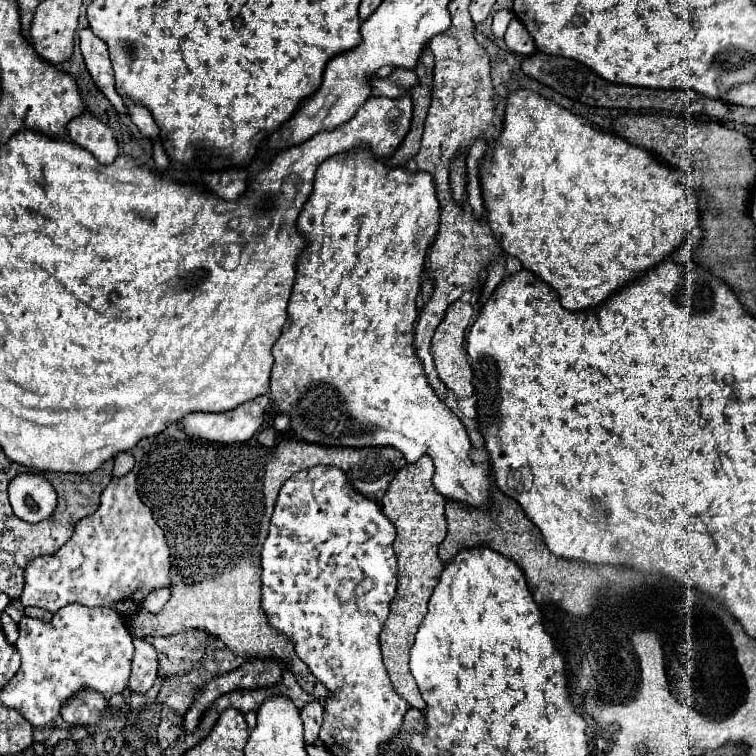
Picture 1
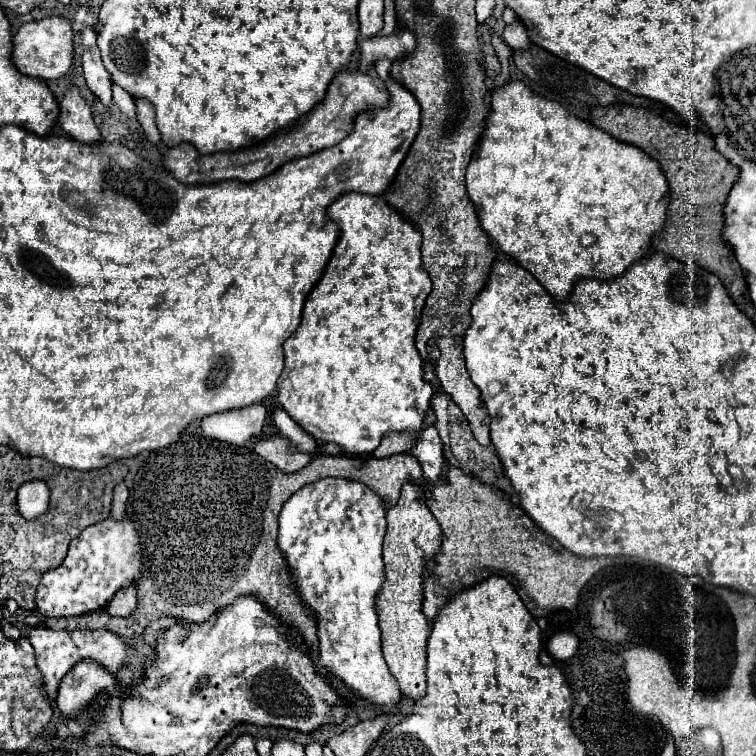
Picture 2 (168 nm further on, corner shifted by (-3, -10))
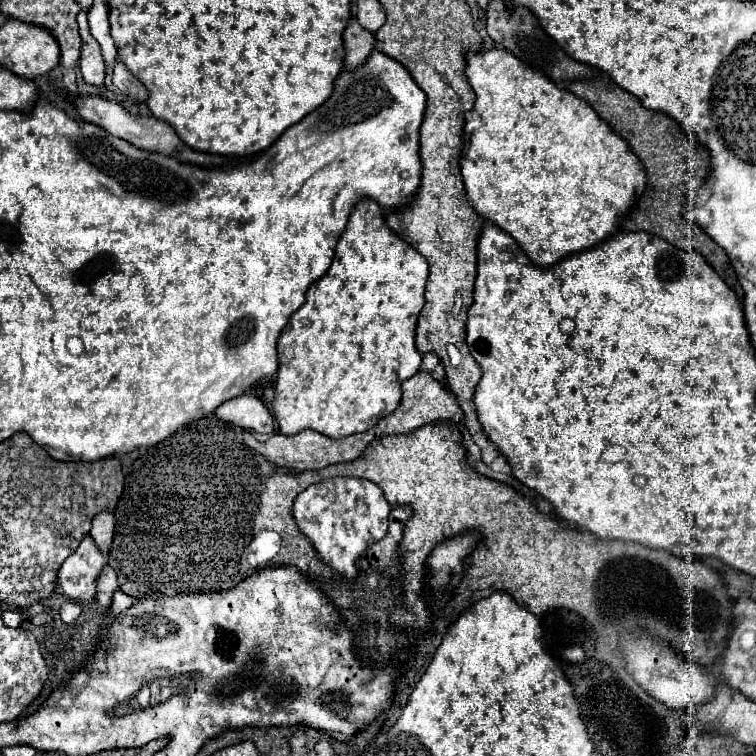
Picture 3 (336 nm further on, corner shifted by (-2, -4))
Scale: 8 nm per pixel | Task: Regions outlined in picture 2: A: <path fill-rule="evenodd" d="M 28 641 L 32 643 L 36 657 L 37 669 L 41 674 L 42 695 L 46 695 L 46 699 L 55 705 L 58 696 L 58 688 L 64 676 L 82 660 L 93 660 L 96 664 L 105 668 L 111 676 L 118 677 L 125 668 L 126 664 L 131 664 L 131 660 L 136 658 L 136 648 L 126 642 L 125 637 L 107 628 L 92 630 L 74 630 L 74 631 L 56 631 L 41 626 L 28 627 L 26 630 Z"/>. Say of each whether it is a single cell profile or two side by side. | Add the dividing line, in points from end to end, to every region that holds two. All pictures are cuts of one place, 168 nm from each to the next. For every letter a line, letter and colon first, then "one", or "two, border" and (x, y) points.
A: one

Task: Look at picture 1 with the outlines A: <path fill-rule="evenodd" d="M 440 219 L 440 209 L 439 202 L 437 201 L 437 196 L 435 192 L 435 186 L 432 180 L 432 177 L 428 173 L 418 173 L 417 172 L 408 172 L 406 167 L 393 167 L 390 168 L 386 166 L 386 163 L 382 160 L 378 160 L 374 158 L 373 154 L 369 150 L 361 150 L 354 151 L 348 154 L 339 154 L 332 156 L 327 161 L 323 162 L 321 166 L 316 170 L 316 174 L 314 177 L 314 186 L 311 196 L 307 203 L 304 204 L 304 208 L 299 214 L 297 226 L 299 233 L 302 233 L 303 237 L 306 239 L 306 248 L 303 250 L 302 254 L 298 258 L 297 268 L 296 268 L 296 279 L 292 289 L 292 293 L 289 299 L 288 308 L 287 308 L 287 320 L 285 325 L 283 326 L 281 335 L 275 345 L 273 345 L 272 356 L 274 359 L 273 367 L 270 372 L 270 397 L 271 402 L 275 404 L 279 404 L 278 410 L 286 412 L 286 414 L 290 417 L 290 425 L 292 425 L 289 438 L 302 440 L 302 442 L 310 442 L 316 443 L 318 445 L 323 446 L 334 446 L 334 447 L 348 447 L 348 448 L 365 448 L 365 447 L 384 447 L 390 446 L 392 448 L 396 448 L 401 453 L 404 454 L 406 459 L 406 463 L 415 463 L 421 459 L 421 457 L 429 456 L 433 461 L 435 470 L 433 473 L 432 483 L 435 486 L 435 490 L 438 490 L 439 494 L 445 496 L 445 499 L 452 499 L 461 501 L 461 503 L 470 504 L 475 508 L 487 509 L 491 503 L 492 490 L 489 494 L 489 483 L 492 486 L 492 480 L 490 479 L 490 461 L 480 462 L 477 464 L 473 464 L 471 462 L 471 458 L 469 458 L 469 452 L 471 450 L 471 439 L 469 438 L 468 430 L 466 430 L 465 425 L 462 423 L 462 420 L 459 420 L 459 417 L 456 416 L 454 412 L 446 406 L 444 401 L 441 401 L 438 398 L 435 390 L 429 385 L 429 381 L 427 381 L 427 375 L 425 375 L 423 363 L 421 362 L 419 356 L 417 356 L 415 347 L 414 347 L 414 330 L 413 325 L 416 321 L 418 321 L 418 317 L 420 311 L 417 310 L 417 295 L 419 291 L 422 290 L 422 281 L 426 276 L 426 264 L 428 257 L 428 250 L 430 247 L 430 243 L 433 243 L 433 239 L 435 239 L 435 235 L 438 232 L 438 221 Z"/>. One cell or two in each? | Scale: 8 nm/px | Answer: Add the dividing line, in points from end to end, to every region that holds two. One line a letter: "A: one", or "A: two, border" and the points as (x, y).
A: one

